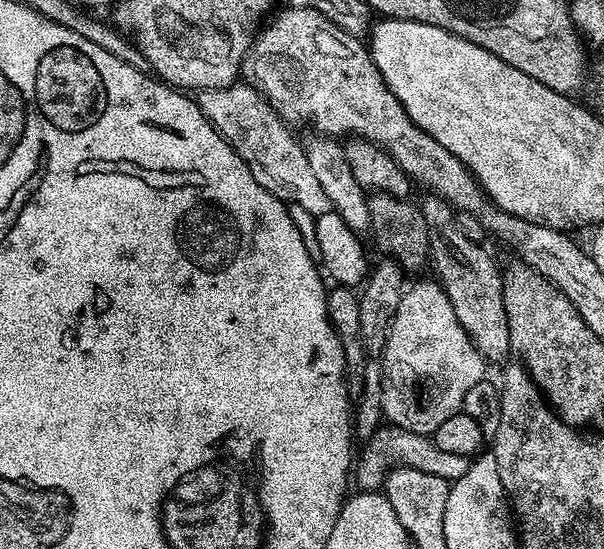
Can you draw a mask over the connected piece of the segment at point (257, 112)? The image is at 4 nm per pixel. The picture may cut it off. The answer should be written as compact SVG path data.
M237 82L225 88L205 88L195 93L202 114L222 134L222 138L246 162L250 174L270 194L285 204L302 206L311 216L318 217L332 211L326 190L314 178L310 158L306 158L303 143L291 132L293 129L268 104L268 99L247 82Z

